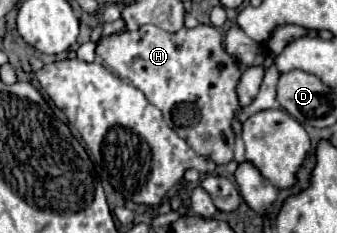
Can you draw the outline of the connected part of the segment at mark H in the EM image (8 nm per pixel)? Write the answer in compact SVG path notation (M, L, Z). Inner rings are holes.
M143 25L143 29L135 33L111 35L97 43L97 55L103 63L121 79L129 79L133 87L145 93L149 103L153 103L161 113L167 125L189 145L193 151L215 165L227 165L233 161L233 143L235 131L233 121L239 111L239 97L237 97L237 83L243 75L243 67L237 65L221 45L221 35L213 25L197 25L193 29L181 29L179 33L165 33L155 25Z

